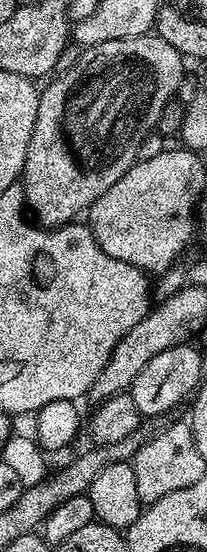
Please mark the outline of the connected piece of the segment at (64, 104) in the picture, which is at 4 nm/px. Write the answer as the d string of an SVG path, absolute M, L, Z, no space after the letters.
M152 32L142 34L136 38L109 40L105 44L86 47L80 53L79 59L73 64L73 68L69 72L52 77L46 83L48 86L45 88L42 87L39 95L39 103L37 104L37 120L33 124L33 136L29 136L29 148L27 149L21 175L25 205L38 225L44 228L70 226L72 222L82 219L90 211L94 202L101 200L101 196L105 196L105 192L109 192L109 188L113 188L113 184L117 184L117 180L121 180L121 176L125 176L125 172L130 166L135 165L139 158L141 144L156 129L158 121L161 119L162 109L166 105L169 105L176 95L178 95L179 88L185 81L183 62L185 63L184 55L180 54L177 48L173 48L173 44L169 44L166 40L159 37L158 34Z

